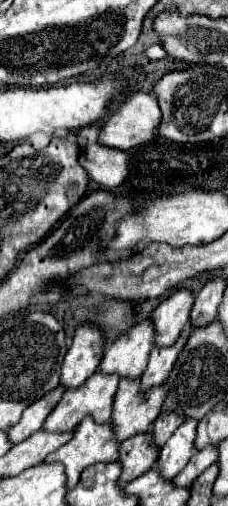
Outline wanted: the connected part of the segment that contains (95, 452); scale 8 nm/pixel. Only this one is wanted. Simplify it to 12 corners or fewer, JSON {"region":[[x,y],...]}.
{"region":[[87,416],[45,462],[65,466],[71,490],[87,466],[119,460],[113,424]]}

